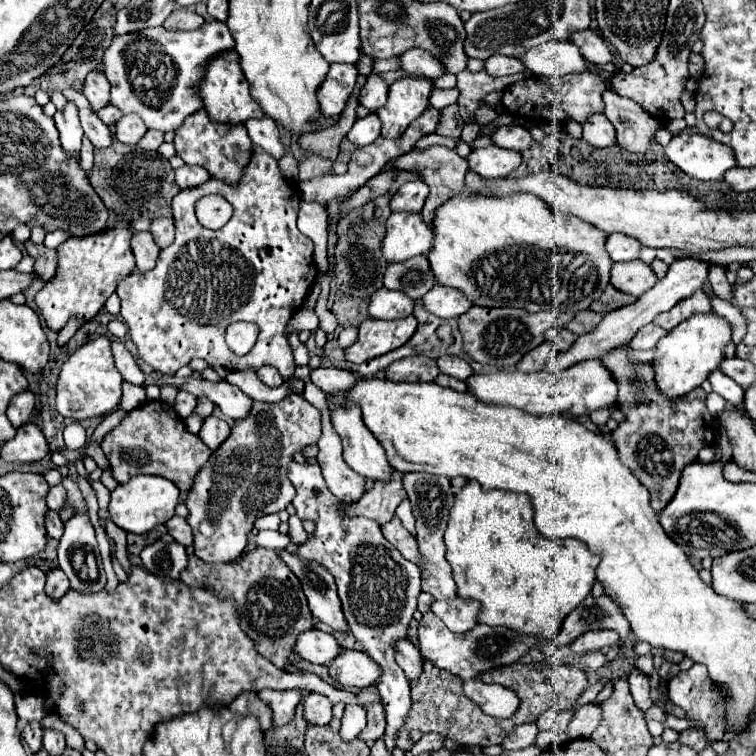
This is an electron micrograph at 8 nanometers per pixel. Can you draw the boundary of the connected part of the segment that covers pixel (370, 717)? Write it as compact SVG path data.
M381 701L367 703L365 709L367 709L367 727L359 733L359 737L363 741L369 741L369 739L375 741L385 731L385 709L383 709L383 703Z

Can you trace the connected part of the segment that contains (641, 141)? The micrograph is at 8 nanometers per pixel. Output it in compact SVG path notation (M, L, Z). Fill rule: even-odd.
M611 89L603 93L603 103L605 117L617 131L617 143L633 155L645 155L651 149L651 139L661 129L661 121L633 99L625 99Z

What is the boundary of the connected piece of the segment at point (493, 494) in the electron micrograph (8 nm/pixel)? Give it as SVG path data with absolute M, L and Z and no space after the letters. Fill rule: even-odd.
M467 481L467 485L461 489L461 493L455 497L455 503L451 507L451 517L449 517L449 527L445 531L445 545L447 545L447 561L453 569L453 579L457 583L457 595L465 597L465 599L477 599L481 601L483 609L479 613L479 619L481 623L485 625L505 625L505 627L511 627L519 633L533 633L533 635L541 635L541 637L555 637L557 635L557 629L561 629L561 621L565 619L565 613L573 611L591 591L593 583L595 583L595 569L601 561L599 555L593 555L589 553L589 549L585 547L585 543L581 541L569 541L569 539L547 539L545 535L541 535L537 529L535 529L535 523L533 523L533 503L531 503L531 497L525 495L525 493L513 493L513 491L483 491L481 485L477 481Z

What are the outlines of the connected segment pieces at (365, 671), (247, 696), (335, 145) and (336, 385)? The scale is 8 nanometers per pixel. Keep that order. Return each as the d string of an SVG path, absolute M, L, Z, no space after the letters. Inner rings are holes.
M343 651L331 665L331 677L343 687L365 689L377 683L381 665L361 651Z
M243 691L235 697L235 701L231 703L231 709L235 713L241 713L241 715L255 715L259 717L259 723L263 727L263 731L267 731L271 725L273 725L273 711L269 709L269 705L265 701L259 699L259 693L257 691Z
M360 75L357 77L353 93L341 114L340 120L335 125L320 132L303 134L298 139L302 149L309 149L313 153L319 153L322 157L331 159L332 161L336 160L340 143L355 122L356 109L359 105L359 93L366 80L366 76Z
M319 367L311 371L311 381L325 393L343 393L349 391L359 379L355 377L353 371L347 369L337 369L337 367Z

